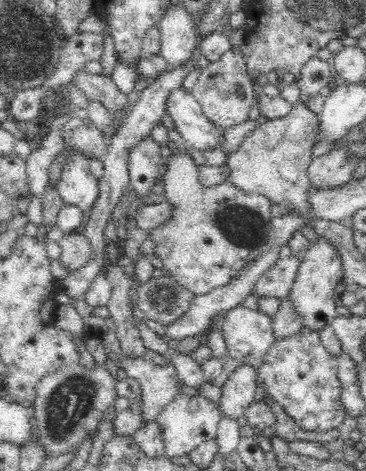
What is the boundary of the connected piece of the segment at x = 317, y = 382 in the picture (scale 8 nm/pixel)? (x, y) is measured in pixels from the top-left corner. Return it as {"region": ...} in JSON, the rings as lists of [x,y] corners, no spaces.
{"region":[[[301,329],[288,340],[275,342],[266,354],[264,363],[258,369],[258,377],[265,385],[265,390],[296,421],[309,431],[336,429],[344,421],[344,408],[340,401],[340,384],[336,377],[336,357],[332,357],[320,342],[319,332]]]}

